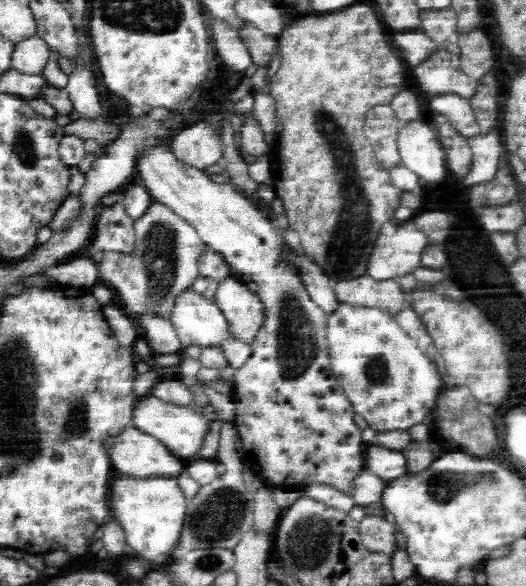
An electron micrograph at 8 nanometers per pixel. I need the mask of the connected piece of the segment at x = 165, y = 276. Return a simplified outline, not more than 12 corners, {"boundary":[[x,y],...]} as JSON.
{"boundary":[[153,199],[99,280],[125,315],[172,325],[210,250]]}

